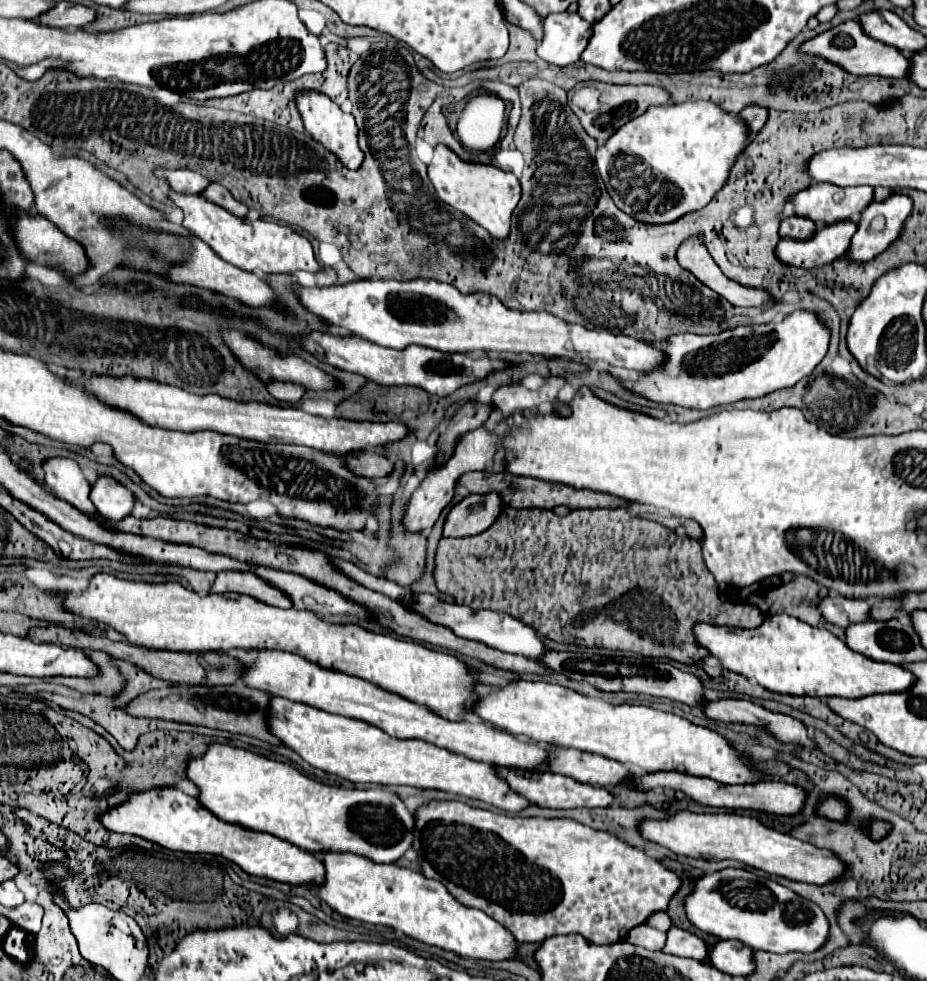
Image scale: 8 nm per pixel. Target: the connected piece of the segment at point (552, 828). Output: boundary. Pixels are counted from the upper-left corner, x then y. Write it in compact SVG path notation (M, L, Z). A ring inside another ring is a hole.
M433 801L429 805L423 805L417 815L415 815L415 829L413 829L413 849L421 855L423 859L423 875L435 881L441 881L449 893L461 901L463 905L475 907L485 911L489 917L493 917L495 921L499 921L501 925L505 925L519 943L541 943L549 937L555 935L569 935L569 933L579 933L583 935L587 941L597 943L597 945L607 945L607 943L617 943L623 941L627 937L627 933L637 927L647 923L647 919L657 913L657 911L667 911L667 905L671 901L671 897L681 889L681 877L675 875L673 871L669 871L661 861L649 857L643 849L631 847L625 841L621 841L619 837L605 833L605 831L595 831L589 829L573 819L539 819L539 817L511 817L505 813L491 813L485 809L475 809L469 807L461 801Z

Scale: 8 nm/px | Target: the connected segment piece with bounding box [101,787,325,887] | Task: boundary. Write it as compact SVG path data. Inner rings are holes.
M165 787L159 791L145 791L143 795L131 795L129 801L121 807L109 809L101 817L101 823L109 831L137 835L171 851L221 855L255 877L267 877L279 883L305 887L317 887L325 883L325 867L321 857L305 853L303 849L297 849L295 845L289 845L289 841L283 841L275 835L251 831L237 823L221 821L219 817L209 813L209 809L205 809L197 799L185 795L181 789Z

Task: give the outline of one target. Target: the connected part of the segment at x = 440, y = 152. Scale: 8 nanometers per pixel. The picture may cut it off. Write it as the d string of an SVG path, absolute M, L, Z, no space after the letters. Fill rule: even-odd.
M435 147L433 161L429 165L429 179L441 201L455 207L477 225L485 227L493 237L505 239L511 231L511 215L521 199L521 183L513 173L505 173L493 165L473 165L461 161L451 149Z

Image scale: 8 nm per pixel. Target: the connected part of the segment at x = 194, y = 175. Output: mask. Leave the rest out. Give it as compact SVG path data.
M189 169L165 171L165 181L169 183L171 189L177 189L181 193L203 193L203 189L211 185L205 175Z

